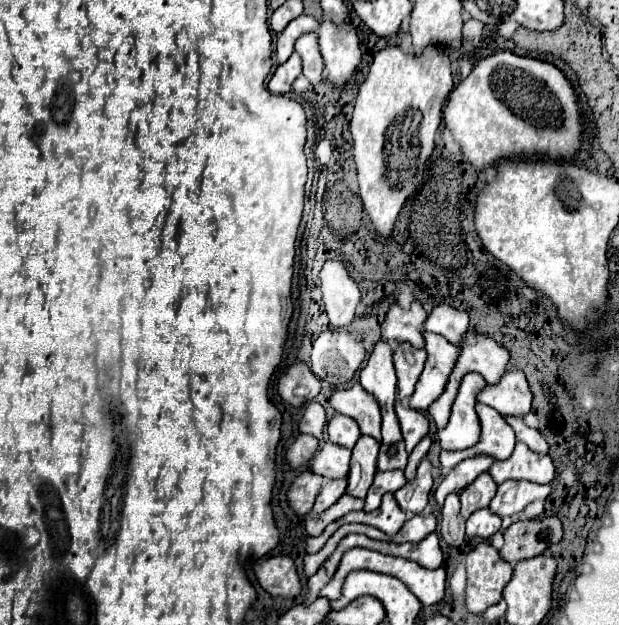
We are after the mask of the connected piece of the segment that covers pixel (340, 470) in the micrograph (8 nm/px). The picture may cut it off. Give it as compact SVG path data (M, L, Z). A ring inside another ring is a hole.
M323 444L319 452L309 462L307 470L323 478L345 478L349 472L349 452L347 448L337 448L337 444Z

